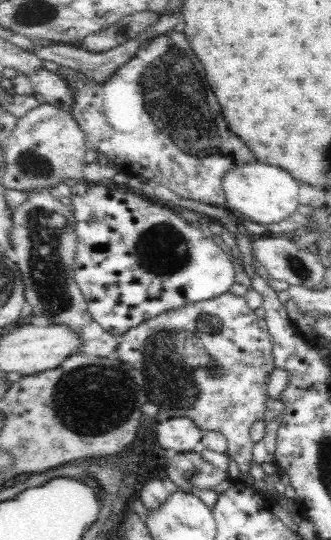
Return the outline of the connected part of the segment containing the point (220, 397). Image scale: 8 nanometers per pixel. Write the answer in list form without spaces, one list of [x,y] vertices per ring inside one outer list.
[[[227,292],[201,303],[190,303],[177,310],[163,312],[157,318],[145,320],[137,328],[128,330],[119,339],[116,349],[123,364],[141,372],[147,384],[148,402],[158,406],[158,412],[169,412],[170,418],[190,418],[202,432],[223,433],[228,440],[229,458],[235,460],[241,472],[239,479],[253,491],[272,500],[264,479],[251,478],[248,470],[254,445],[250,428],[254,422],[264,420],[265,402],[271,399],[267,394],[267,378],[276,366],[273,364],[272,340],[266,319],[257,317],[255,311],[247,307],[245,298]]]

